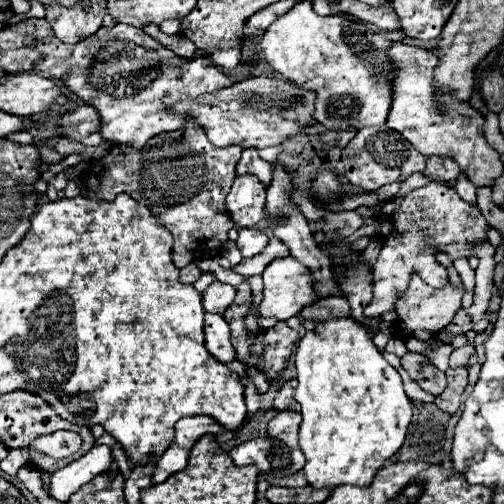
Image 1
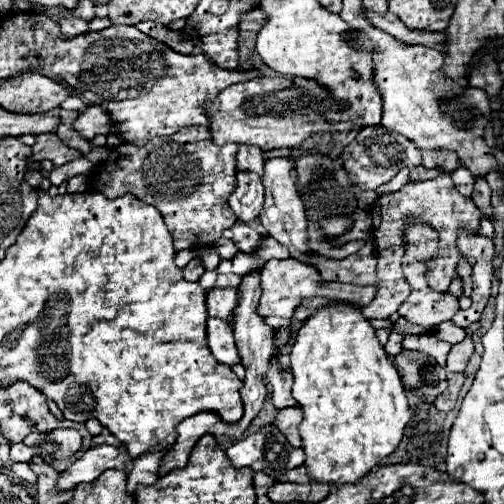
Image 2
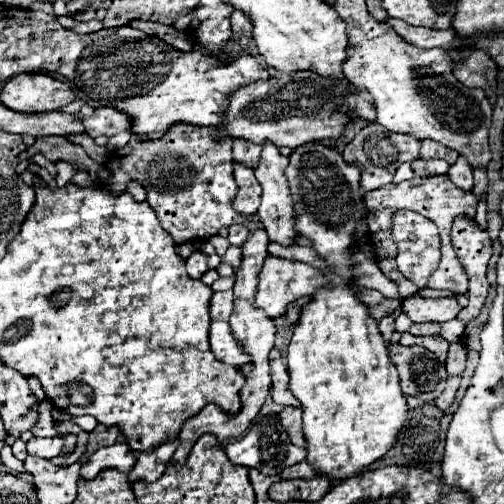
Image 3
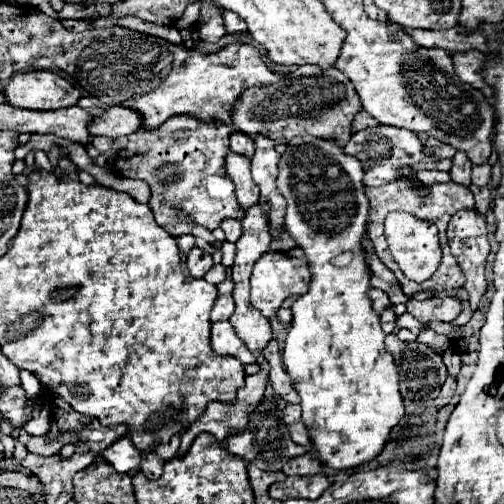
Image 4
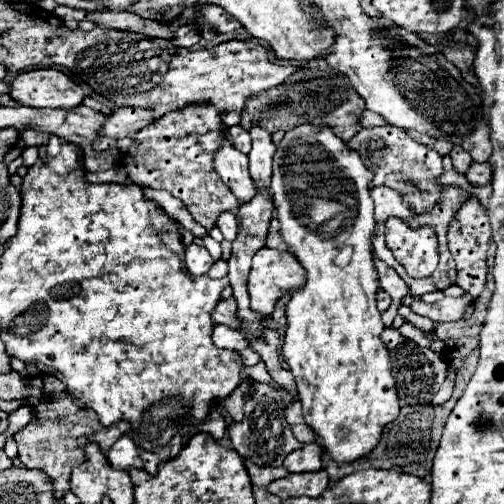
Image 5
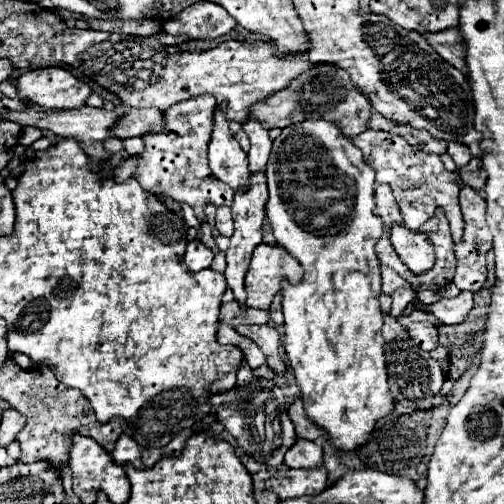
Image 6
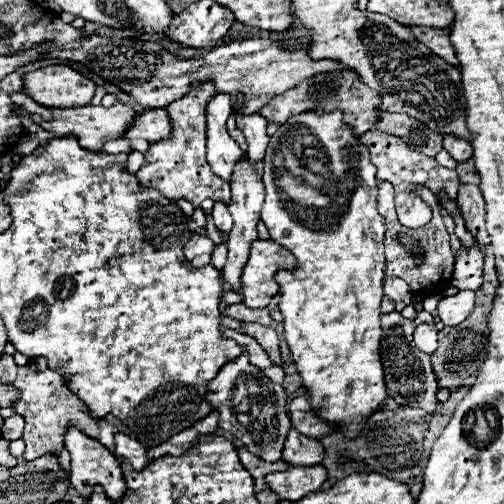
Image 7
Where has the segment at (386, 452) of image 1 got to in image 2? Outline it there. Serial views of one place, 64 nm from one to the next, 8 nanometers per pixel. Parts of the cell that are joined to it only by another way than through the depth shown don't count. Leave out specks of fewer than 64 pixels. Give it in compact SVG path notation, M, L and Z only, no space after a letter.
M350 304L322 306L298 330L290 360L294 374L292 398L304 412L300 438L306 452L304 464L310 480L324 484L360 482L362 476L366 476L374 466L380 464L380 460L384 460L398 448L404 436L404 428L412 416L400 374L388 360L384 348L378 344L374 328L362 316L360 308L352 308Z

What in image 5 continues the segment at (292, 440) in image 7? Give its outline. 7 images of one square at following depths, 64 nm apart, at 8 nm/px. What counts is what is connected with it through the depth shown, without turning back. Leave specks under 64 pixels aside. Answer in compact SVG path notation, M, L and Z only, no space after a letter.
M316 442L304 444L302 450L296 450L286 456L284 468L288 472L316 472L322 468L320 456L322 456L322 448Z

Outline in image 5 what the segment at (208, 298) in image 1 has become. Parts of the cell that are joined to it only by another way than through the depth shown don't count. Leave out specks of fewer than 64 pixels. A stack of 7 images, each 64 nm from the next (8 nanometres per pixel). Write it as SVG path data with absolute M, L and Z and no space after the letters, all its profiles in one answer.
M222 298L212 312L212 320L216 324L228 324L230 328L238 328L240 322L236 318L236 300L234 298Z

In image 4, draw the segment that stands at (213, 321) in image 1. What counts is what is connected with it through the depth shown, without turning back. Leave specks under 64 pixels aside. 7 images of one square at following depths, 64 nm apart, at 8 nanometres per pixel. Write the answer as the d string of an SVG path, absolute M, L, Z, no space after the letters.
M216 322L212 324L212 348L220 356L232 356L238 358L242 364L254 364L256 358L252 352L248 352L246 344L234 334L234 328L230 322Z

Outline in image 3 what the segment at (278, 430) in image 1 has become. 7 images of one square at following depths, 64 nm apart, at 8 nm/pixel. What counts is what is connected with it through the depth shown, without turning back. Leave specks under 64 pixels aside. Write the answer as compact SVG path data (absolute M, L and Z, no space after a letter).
M286 406L278 414L278 420L284 426L284 430L288 432L288 438L290 438L292 444L296 444L296 446L304 446L306 444L304 434L302 434L302 408Z

